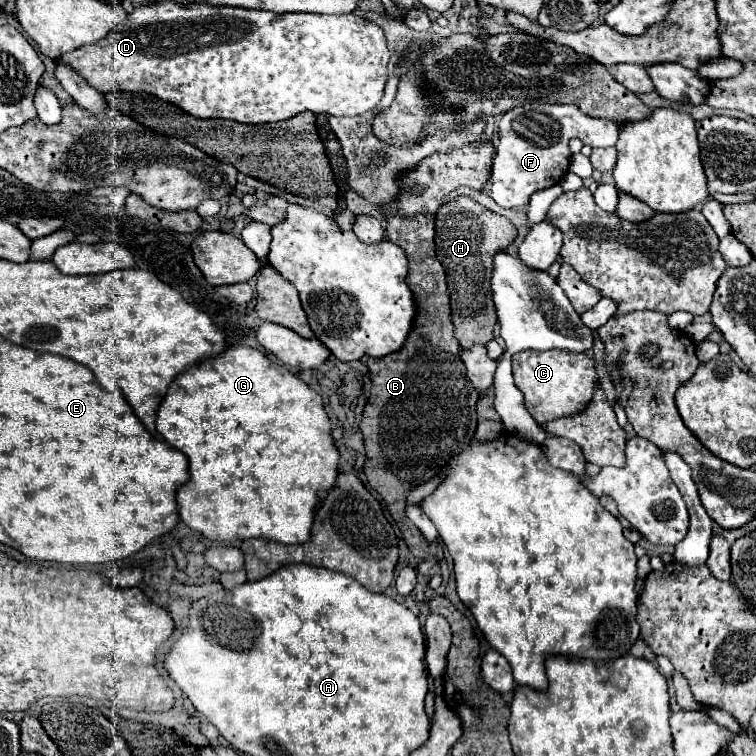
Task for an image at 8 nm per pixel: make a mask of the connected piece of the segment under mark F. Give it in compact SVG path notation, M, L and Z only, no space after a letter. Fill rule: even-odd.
M529 103L511 109L499 121L499 145L491 173L491 199L509 209L525 207L535 191L561 183L569 171L571 137L579 137L591 147L611 147L617 143L619 133L621 125L613 125L613 121L599 121L597 117L589 119L589 115L581 113L575 105Z

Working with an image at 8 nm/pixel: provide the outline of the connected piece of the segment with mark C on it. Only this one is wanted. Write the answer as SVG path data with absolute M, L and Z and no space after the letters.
M521 351L513 355L515 385L525 397L525 407L531 417L545 425L559 417L581 413L599 385L595 363L585 353L557 353L557 351Z

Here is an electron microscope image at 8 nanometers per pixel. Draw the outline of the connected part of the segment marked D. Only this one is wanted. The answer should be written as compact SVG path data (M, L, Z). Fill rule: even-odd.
M165 1L161 5L141 5L135 7L105 39L83 45L71 53L65 53L57 57L59 65L69 65L73 71L77 71L87 85L97 89L99 93L115 93L115 91L131 91L131 93L149 93L157 99L169 101L183 111L187 111L193 117L199 119L229 119L239 123L261 123L261 121L285 121L301 111L313 111L313 113L327 113L327 115L361 115L365 111L375 109L375 105L383 97L383 87L387 81L387 61L389 51L385 45L383 31L357 15L341 13L341 15L315 15L315 13L287 13L277 15L269 11L257 11L257 9L233 9L233 7L211 7L211 5L173 5L171 1Z

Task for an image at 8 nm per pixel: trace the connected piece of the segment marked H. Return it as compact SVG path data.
M457 197L437 211L435 231L437 259L445 267L451 293L451 319L455 325L455 339L459 341L461 349L485 345L493 339L493 329L497 323L497 313L491 297L493 257L515 241L517 229L509 219L485 209L471 197Z

